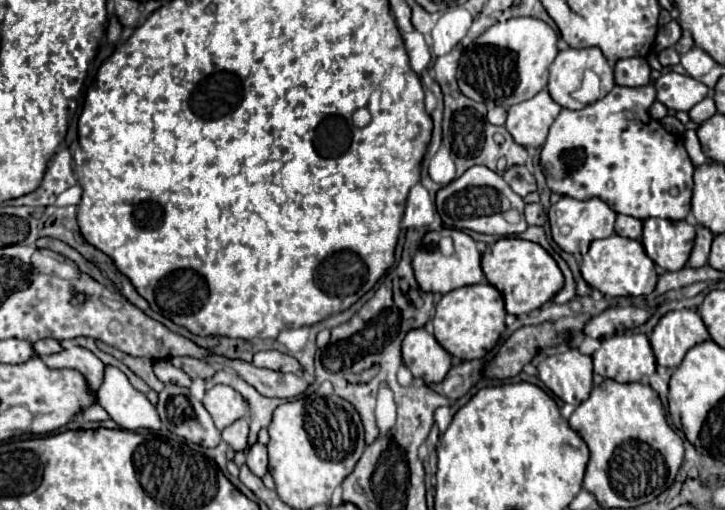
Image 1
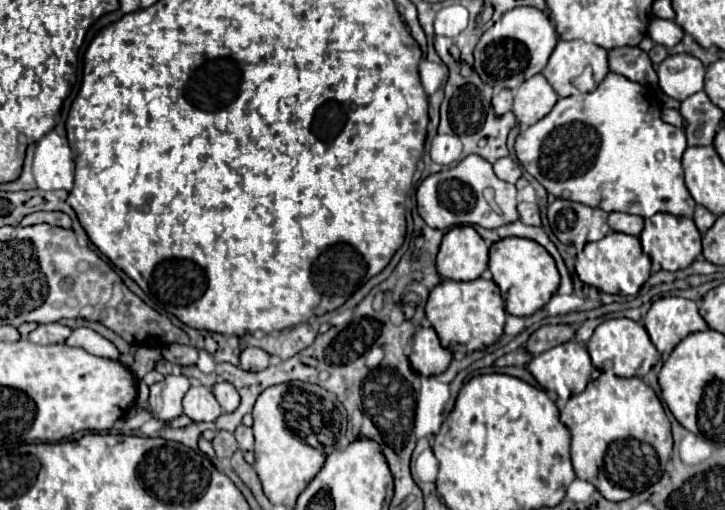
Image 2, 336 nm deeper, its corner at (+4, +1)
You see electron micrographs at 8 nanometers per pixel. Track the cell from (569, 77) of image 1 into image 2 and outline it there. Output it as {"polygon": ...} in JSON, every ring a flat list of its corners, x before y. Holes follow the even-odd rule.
{"polygon":[[559,40,541,74,553,90,565,98,571,96,571,80,577,78,585,66,591,66,595,82,601,82,609,72,607,50,585,40]]}

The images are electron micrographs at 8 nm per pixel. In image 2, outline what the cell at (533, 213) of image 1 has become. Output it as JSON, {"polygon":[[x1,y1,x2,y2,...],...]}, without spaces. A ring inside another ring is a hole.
{"polygon":[[519,202,517,206,519,210,519,216,521,216,521,222,523,224,529,224,529,226,541,226,541,218,539,218,539,208,537,204,529,204,529,202]]}

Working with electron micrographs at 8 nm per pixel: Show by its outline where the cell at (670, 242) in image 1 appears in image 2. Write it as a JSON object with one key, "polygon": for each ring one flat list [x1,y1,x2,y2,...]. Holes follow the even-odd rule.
{"polygon":[[655,214,645,220,645,228,639,236,645,254,649,254,651,262,659,264,663,270,675,272,687,268,701,254,701,234,691,218,681,218,673,214]]}

